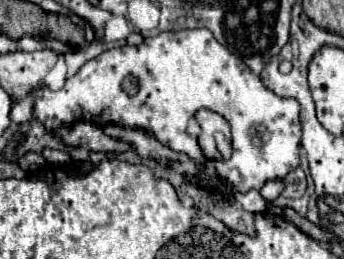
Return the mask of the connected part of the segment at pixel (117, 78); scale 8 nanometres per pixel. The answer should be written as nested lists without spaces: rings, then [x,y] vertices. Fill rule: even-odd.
[[[207,28],[177,30],[177,32],[161,32],[161,34],[157,34],[157,36],[153,36],[153,38],[145,38],[139,46],[129,46],[129,44],[125,44],[125,46],[119,46],[119,48],[113,48],[113,50],[107,50],[107,52],[99,54],[97,58],[85,62],[85,64],[79,68],[79,72],[77,72],[75,76],[67,78],[65,84],[63,84],[63,88],[59,88],[59,90],[49,90],[49,88],[37,90],[37,92],[35,92],[35,104],[33,104],[33,116],[35,116],[39,122],[43,122],[47,128],[61,128],[61,122],[67,124],[67,122],[77,122],[77,120],[85,120],[85,122],[109,122],[109,124],[121,124],[121,126],[129,126],[129,128],[143,128],[143,130],[151,132],[159,142],[167,144],[169,148],[173,148],[173,150],[177,150],[177,152],[187,154],[189,158],[197,160],[199,164],[209,162],[209,164],[217,170],[217,174],[225,178],[225,182],[227,182],[229,186],[235,186],[235,188],[239,188],[241,192],[247,192],[247,190],[251,190],[251,188],[261,190],[261,186],[263,186],[267,180],[285,178],[287,172],[291,172],[295,166],[299,166],[299,142],[301,142],[299,102],[295,102],[295,98],[279,98],[275,92],[267,90],[267,86],[263,86],[261,78],[259,78],[255,72],[251,72],[249,66],[247,66],[241,58],[235,58],[235,54],[231,54],[225,46],[221,46],[221,44],[215,40],[215,36],[211,34],[211,30],[207,30]],[[129,78],[133,78],[135,84],[137,84],[137,92],[135,92],[135,94],[129,94],[129,92],[125,92],[125,88],[123,88],[123,82],[129,80]],[[203,108],[221,114],[221,116],[229,122],[229,126],[231,126],[231,142],[233,142],[233,150],[231,150],[231,156],[229,156],[229,158],[207,160],[207,158],[203,156],[203,152],[201,152],[197,138],[193,136],[190,137],[187,134],[186,130],[189,120],[195,118],[195,114],[197,114],[199,110],[203,110]]]

